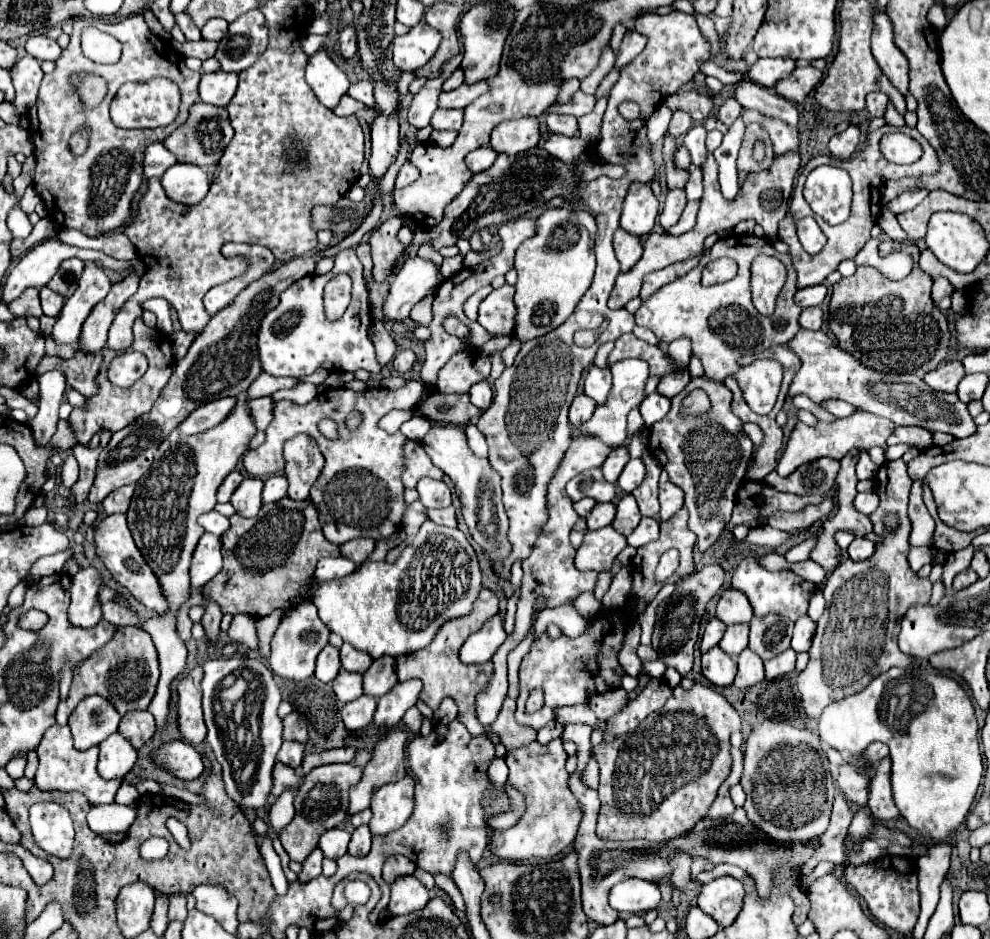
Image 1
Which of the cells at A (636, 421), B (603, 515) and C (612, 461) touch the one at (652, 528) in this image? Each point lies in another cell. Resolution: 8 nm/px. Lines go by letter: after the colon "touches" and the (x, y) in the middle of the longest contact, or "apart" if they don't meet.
A: apart
B: apart
C: apart

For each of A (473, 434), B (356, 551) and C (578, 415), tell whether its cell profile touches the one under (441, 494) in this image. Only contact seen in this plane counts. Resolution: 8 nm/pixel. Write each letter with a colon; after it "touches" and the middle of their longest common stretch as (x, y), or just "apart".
A: apart
B: apart
C: apart

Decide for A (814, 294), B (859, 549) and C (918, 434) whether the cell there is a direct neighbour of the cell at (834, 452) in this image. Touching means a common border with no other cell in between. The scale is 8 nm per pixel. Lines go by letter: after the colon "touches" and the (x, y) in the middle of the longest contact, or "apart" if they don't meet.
A: apart
B: apart
C: touches (890, 435)

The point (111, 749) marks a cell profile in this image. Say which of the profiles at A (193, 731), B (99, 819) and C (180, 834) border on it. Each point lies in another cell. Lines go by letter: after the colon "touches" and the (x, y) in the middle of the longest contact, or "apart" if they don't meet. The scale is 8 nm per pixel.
A: apart
B: apart
C: apart

